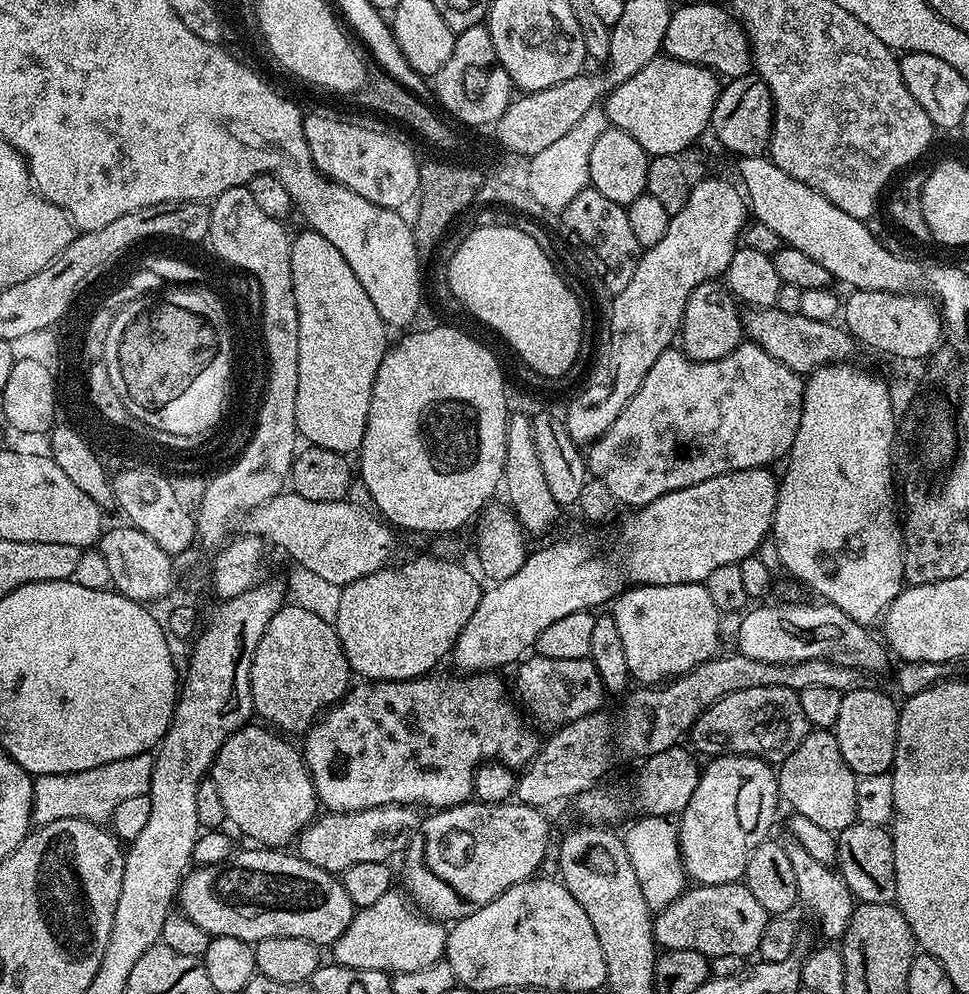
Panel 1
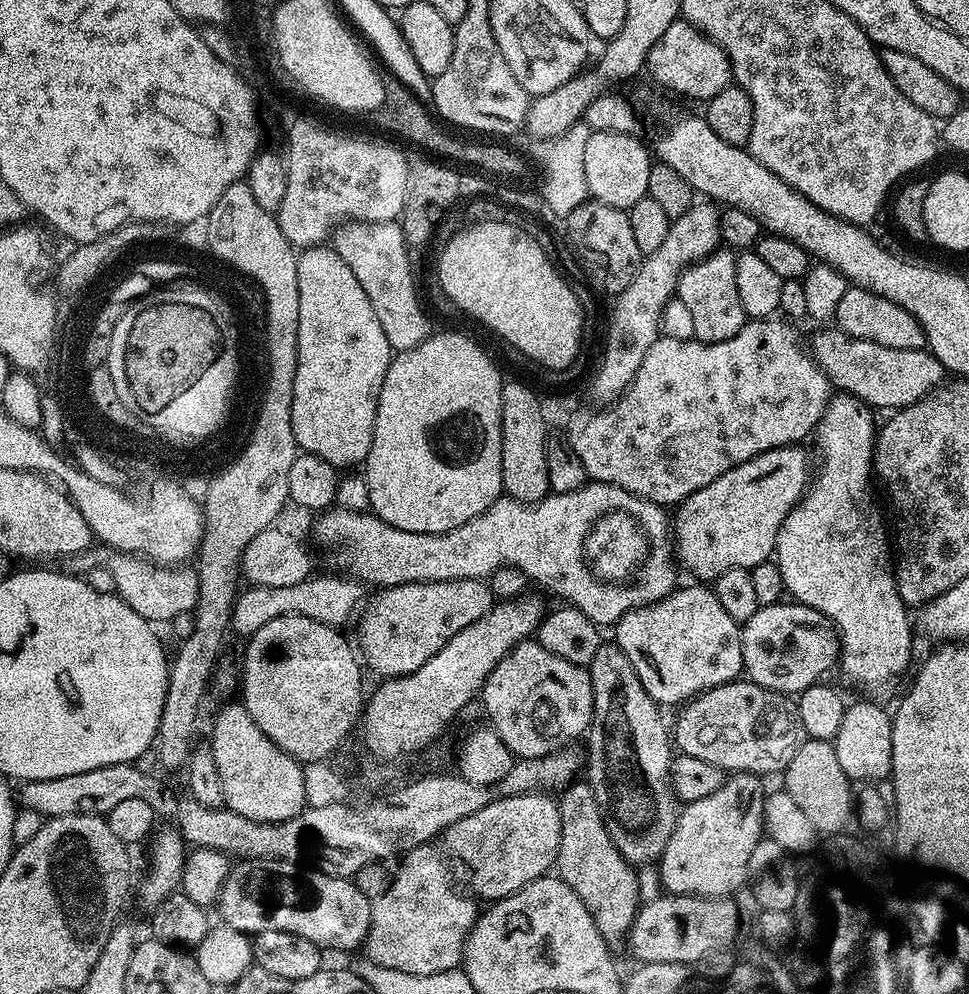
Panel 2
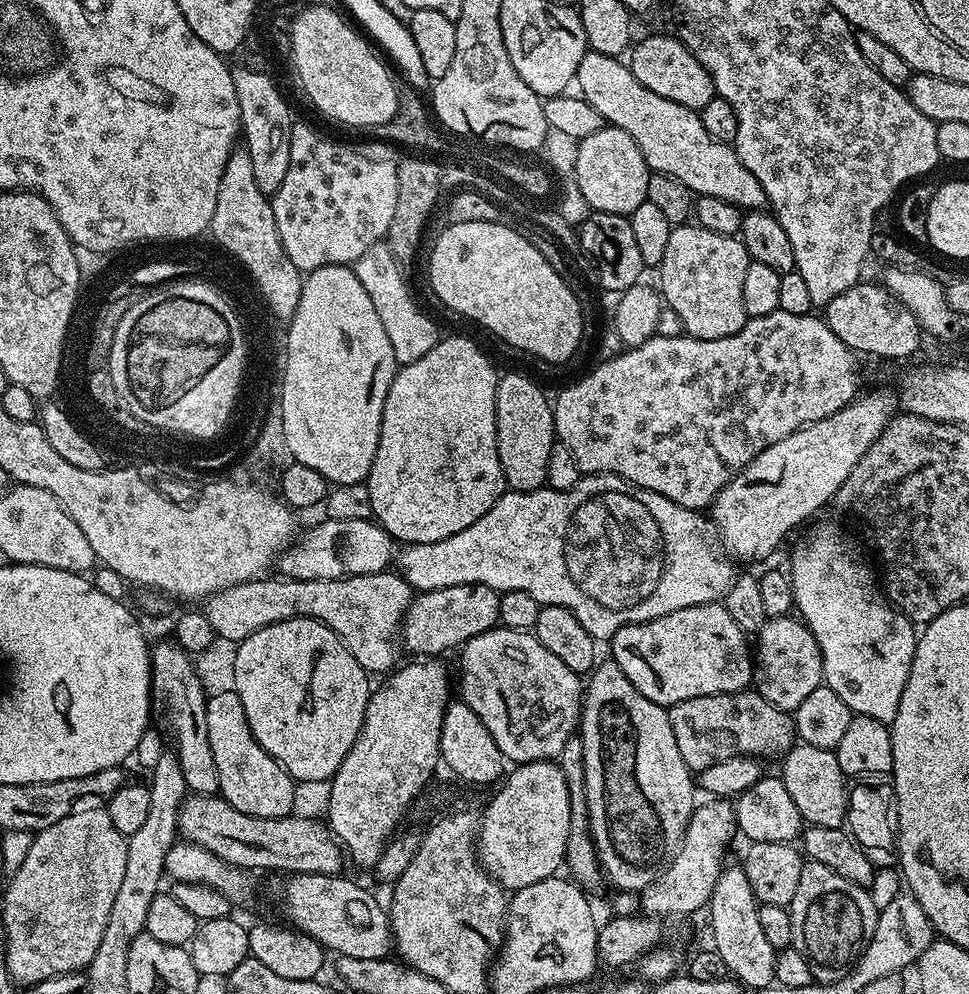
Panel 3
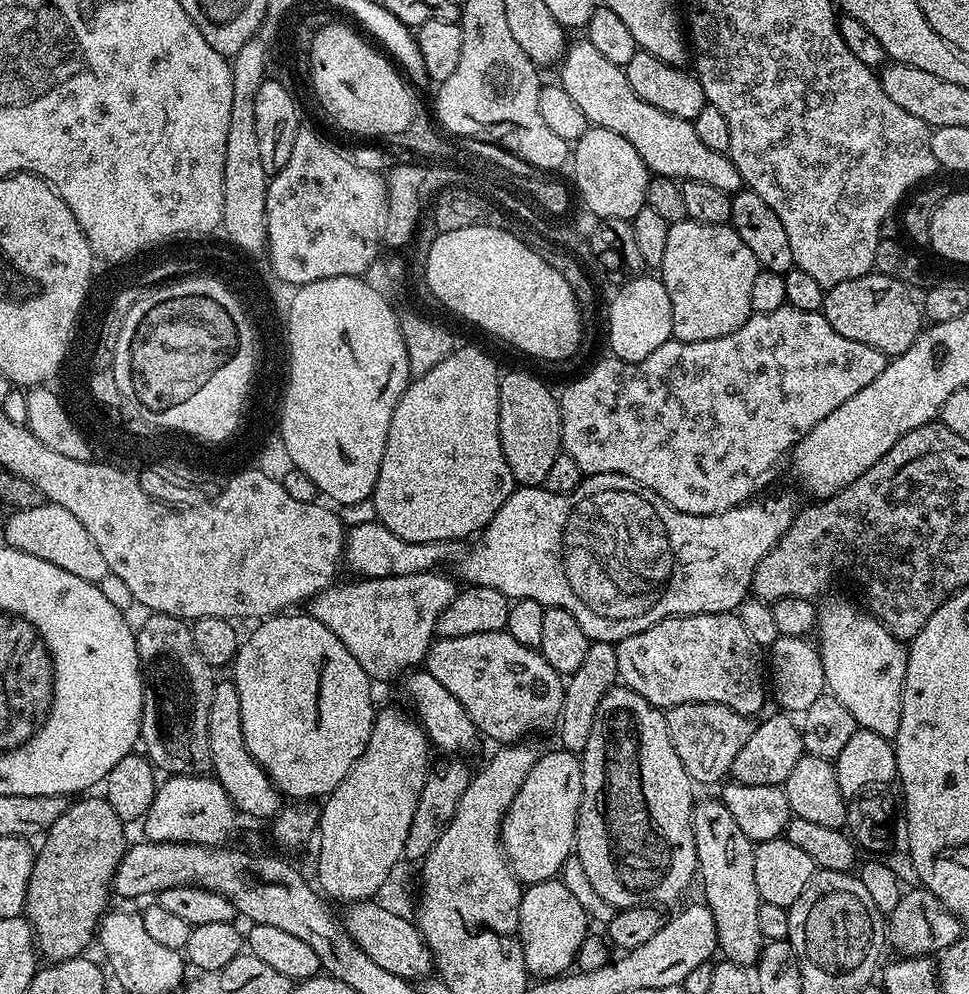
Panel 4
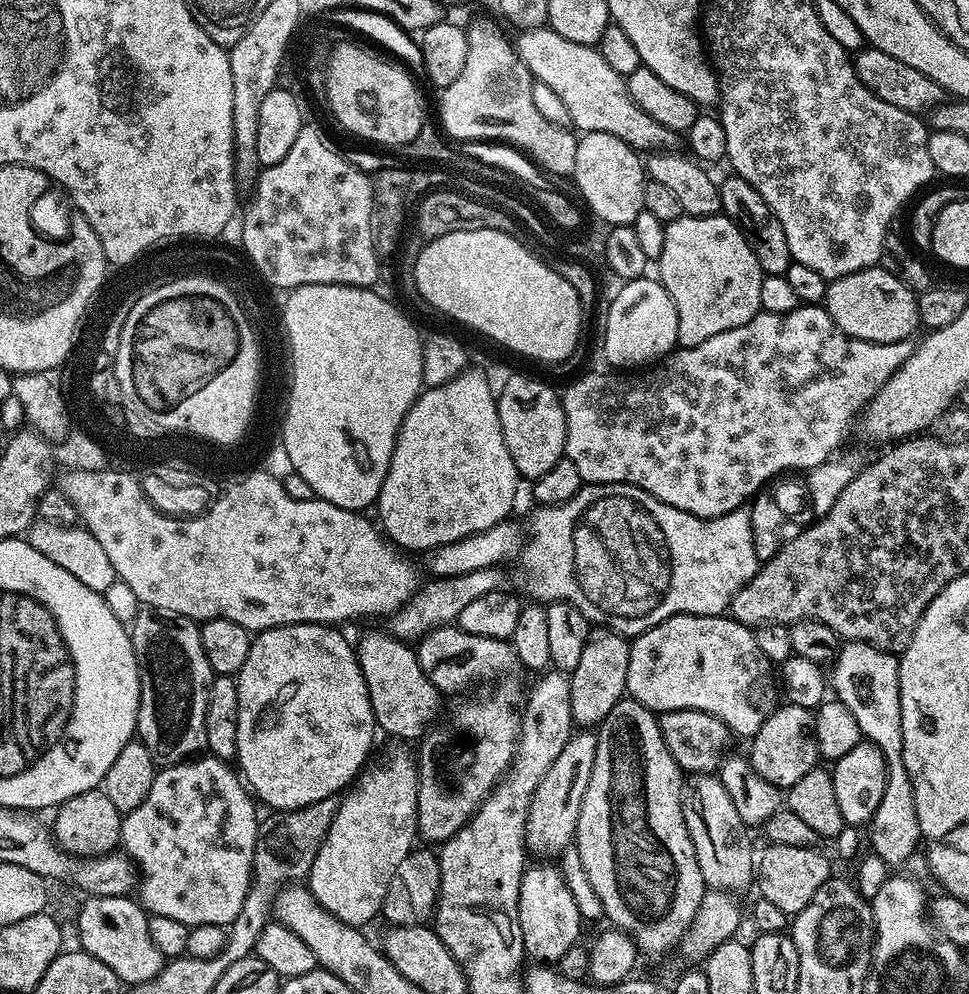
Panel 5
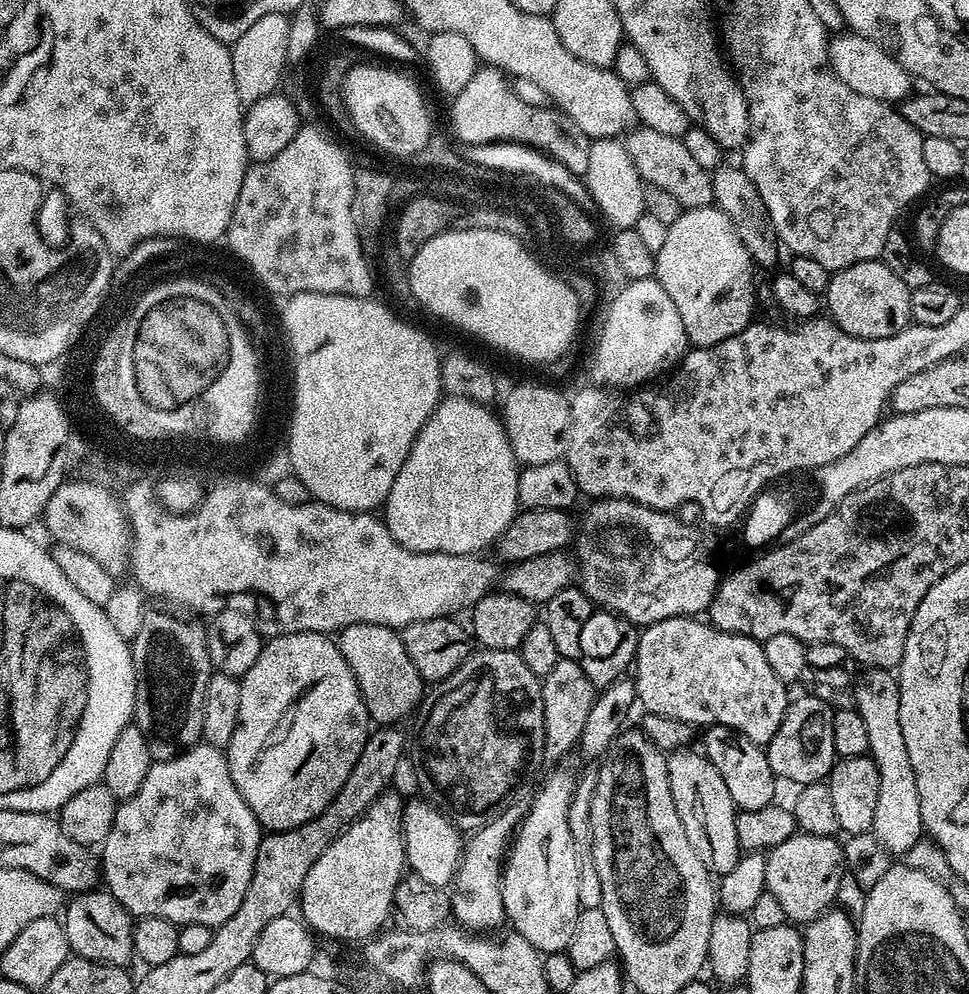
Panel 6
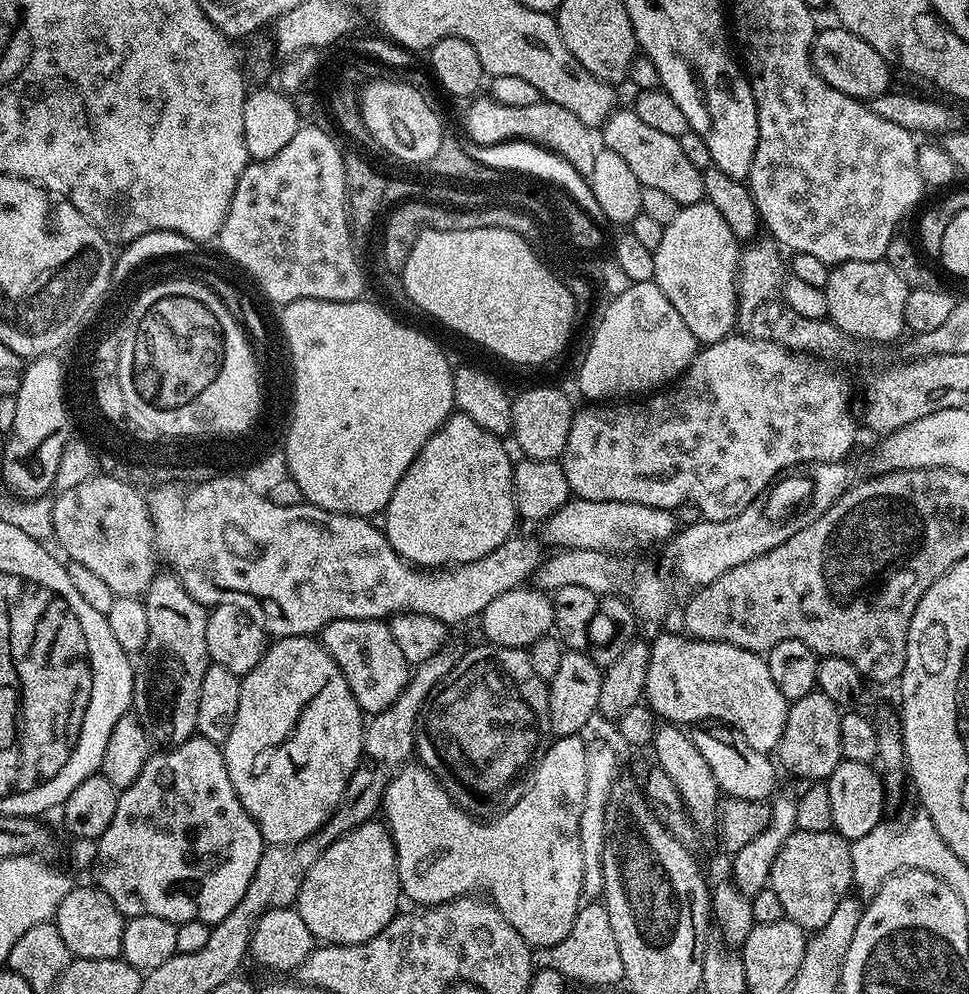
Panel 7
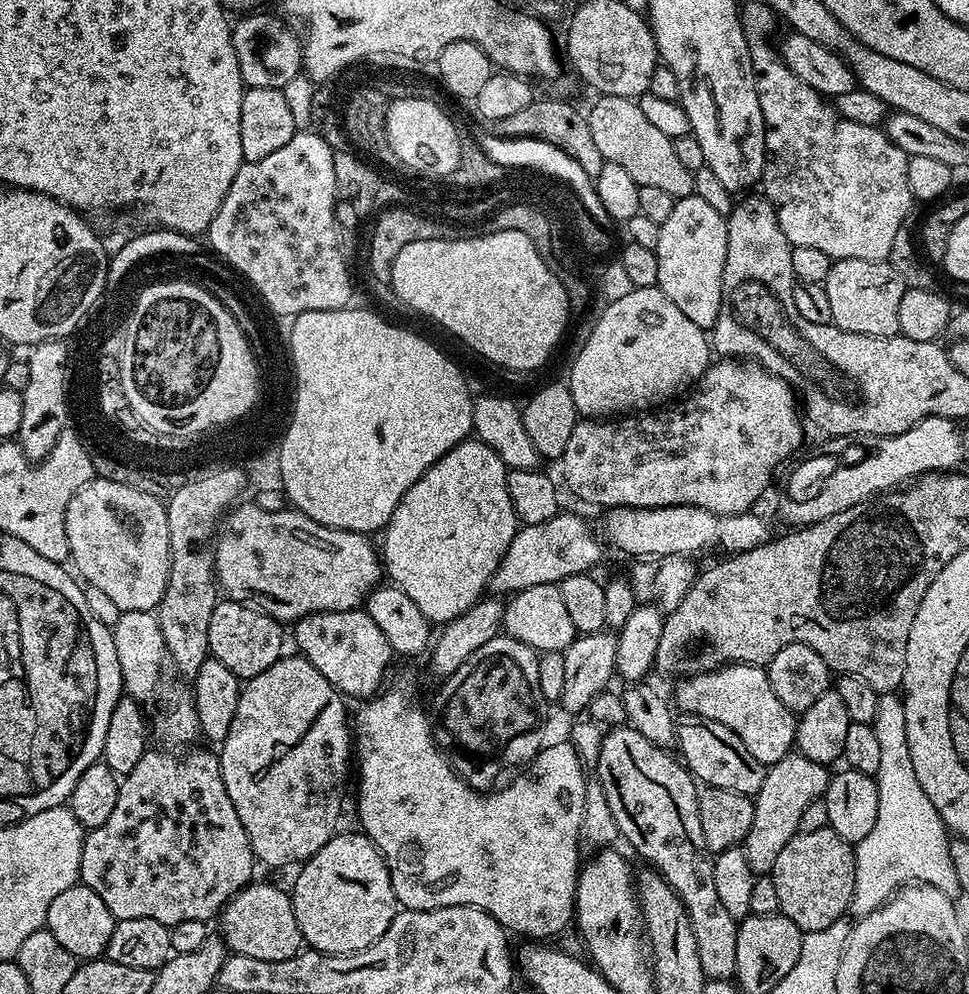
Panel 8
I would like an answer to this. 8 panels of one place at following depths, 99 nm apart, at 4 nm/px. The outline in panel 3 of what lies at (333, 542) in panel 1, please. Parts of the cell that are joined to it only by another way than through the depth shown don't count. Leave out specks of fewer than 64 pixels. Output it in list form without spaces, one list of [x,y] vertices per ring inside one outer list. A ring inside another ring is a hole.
[[[584,474],[570,490],[554,490],[550,487],[535,488],[529,492],[513,492],[506,490],[474,522],[466,526],[466,530],[458,530],[458,534],[450,534],[450,538],[442,538],[442,542],[426,542],[425,544],[405,544],[397,551],[394,557],[395,567],[398,569],[402,579],[410,585],[417,593],[433,592],[434,590],[446,590],[450,586],[466,586],[467,584],[481,584],[490,586],[494,591],[501,594],[505,592],[525,592],[530,594],[540,605],[562,606],[586,626],[588,633],[597,642],[611,641],[612,635],[622,626],[630,626],[638,622],[646,622],[654,618],[662,618],[666,614],[674,614],[674,610],[686,610],[686,606],[698,606],[699,604],[715,604],[723,601],[726,590],[731,586],[734,579],[733,561],[725,556],[723,551],[714,543],[710,524],[704,520],[699,511],[686,506],[678,506],[670,502],[670,498],[662,494],[651,492],[645,488],[639,488],[637,484],[631,484],[629,480],[623,480],[621,476],[606,476],[603,474]]]

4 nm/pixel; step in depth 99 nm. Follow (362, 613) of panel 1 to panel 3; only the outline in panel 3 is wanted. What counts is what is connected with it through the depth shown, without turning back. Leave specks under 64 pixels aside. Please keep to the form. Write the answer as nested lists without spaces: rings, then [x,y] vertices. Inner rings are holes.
[[[481,584],[450,586],[446,590],[421,592],[405,610],[399,639],[405,649],[408,647],[410,651],[417,652],[417,657],[443,657],[443,652],[448,652],[451,648],[459,649],[470,638],[497,627],[500,598],[501,593]]]

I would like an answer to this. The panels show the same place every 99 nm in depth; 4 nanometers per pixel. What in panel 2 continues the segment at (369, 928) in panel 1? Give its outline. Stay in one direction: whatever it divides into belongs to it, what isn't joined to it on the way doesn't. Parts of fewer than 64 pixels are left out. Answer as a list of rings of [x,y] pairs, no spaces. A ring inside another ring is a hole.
[[[426,843],[404,853],[395,865],[396,877],[394,882],[390,882],[390,890],[386,890],[386,894],[372,901],[370,930],[364,939],[362,952],[370,962],[377,963],[378,966],[416,975],[438,974],[440,971],[454,971],[461,967],[464,944],[468,940],[470,930],[476,925],[477,901],[457,887],[450,875],[449,865],[448,868],[444,865],[445,857],[441,849],[432,847],[436,846]]]

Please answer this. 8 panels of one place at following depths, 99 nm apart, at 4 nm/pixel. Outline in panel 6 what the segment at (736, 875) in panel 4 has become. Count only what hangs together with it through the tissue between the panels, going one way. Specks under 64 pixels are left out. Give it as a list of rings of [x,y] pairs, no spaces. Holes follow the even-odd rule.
[[[676,749],[667,755],[667,778],[670,782],[671,797],[675,810],[682,821],[690,846],[707,866],[709,873],[721,876],[737,865],[742,855],[738,842],[736,813],[738,811],[726,782],[717,767],[703,753],[694,749]]]

